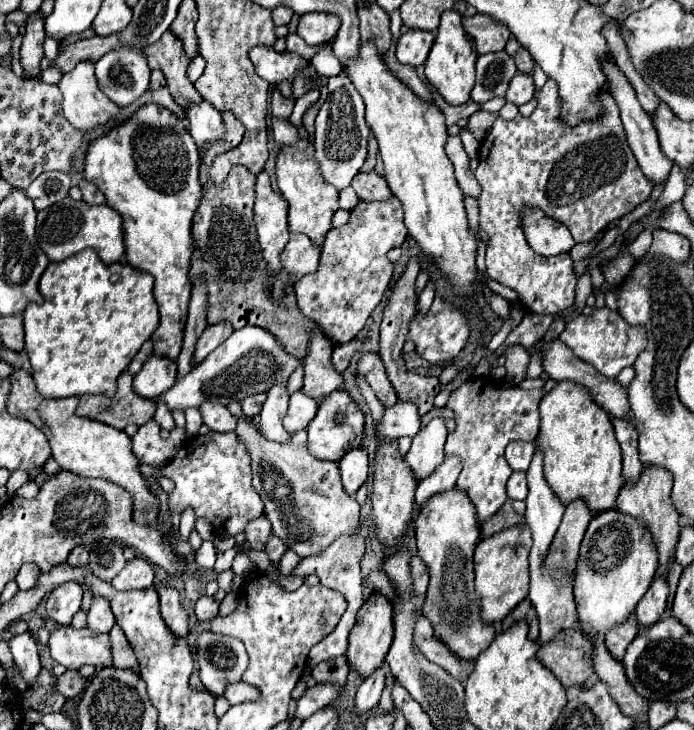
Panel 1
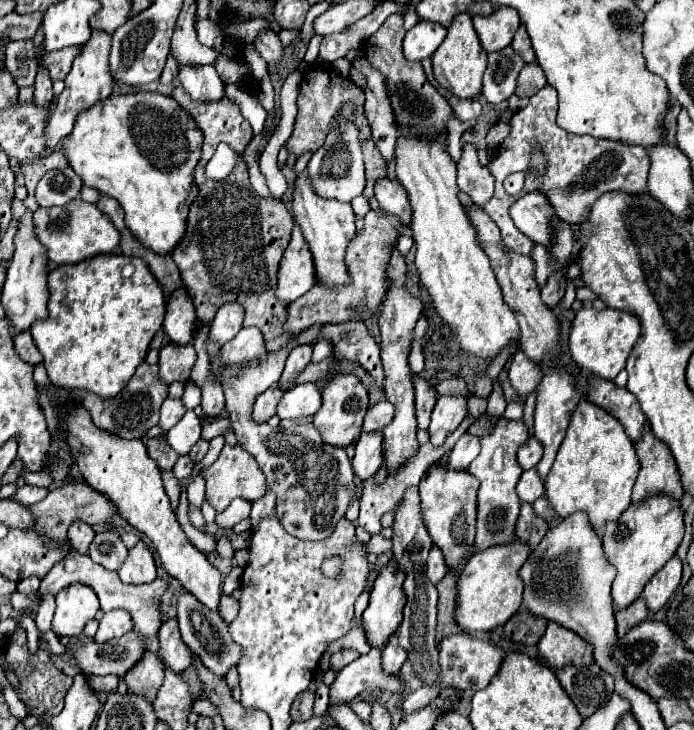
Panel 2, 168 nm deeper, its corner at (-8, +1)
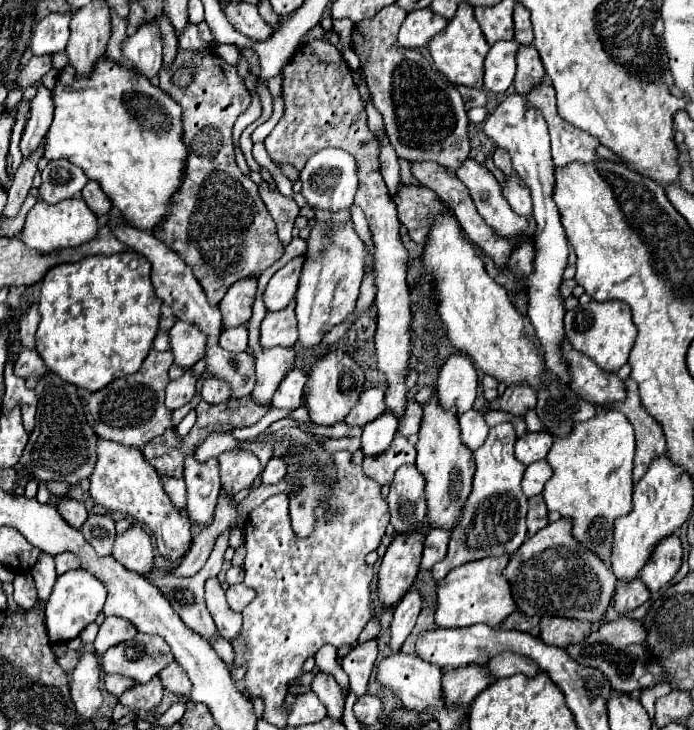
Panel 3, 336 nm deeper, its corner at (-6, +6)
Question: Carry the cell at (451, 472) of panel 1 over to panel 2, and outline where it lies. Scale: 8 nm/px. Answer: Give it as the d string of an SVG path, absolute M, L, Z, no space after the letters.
M464 433L458 443L454 445L454 449L450 451L450 457L448 457L448 467L456 469L456 471L462 471L466 469L474 457L480 453L480 443L478 443L478 437L470 435L470 433Z

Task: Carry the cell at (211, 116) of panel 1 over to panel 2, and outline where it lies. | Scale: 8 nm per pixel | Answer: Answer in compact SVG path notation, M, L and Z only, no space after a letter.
M200 65L200 67L182 67L178 73L178 79L184 87L184 91L194 101L216 101L224 97L224 83L218 77L216 69L212 65Z

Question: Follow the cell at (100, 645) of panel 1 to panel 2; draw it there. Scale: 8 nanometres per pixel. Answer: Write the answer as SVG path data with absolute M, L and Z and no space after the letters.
M130 631L104 645L98 645L96 641L78 643L74 649L70 649L70 653L86 675L124 675L132 663L140 659L144 649L144 641Z

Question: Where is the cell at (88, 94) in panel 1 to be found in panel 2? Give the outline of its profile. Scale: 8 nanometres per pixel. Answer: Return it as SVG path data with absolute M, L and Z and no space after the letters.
M92 31L92 39L88 43L84 43L80 55L76 57L72 71L66 75L64 83L64 91L60 97L56 97L56 111L52 111L50 121L48 121L48 137L52 139L52 147L48 147L48 155L52 153L52 149L62 141L62 137L68 137L74 129L76 117L90 109L92 105L96 105L102 99L108 99L112 95L114 89L114 81L112 75L108 71L108 53L110 53L110 39L112 35L102 33L102 31Z

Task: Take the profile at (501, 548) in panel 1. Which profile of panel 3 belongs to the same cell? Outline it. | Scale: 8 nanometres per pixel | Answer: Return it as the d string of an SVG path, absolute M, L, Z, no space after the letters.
M508 556L486 558L482 562L470 562L458 566L438 584L438 608L434 612L434 622L440 628L462 628L474 624L486 624L496 628L504 618L514 612L514 598L510 594L510 584L502 578Z

